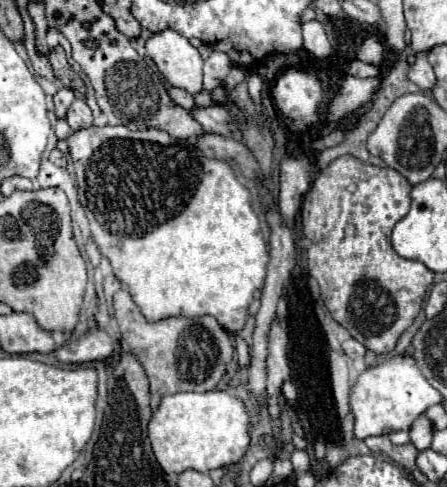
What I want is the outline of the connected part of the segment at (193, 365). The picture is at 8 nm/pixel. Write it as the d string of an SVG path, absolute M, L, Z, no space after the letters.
M125 288L113 296L113 306L123 336L123 348L141 362L149 378L153 410L167 394L209 392L219 384L227 370L227 364L233 358L233 344L229 340L229 334L217 324L215 318L167 318L151 324L143 318L141 310Z

